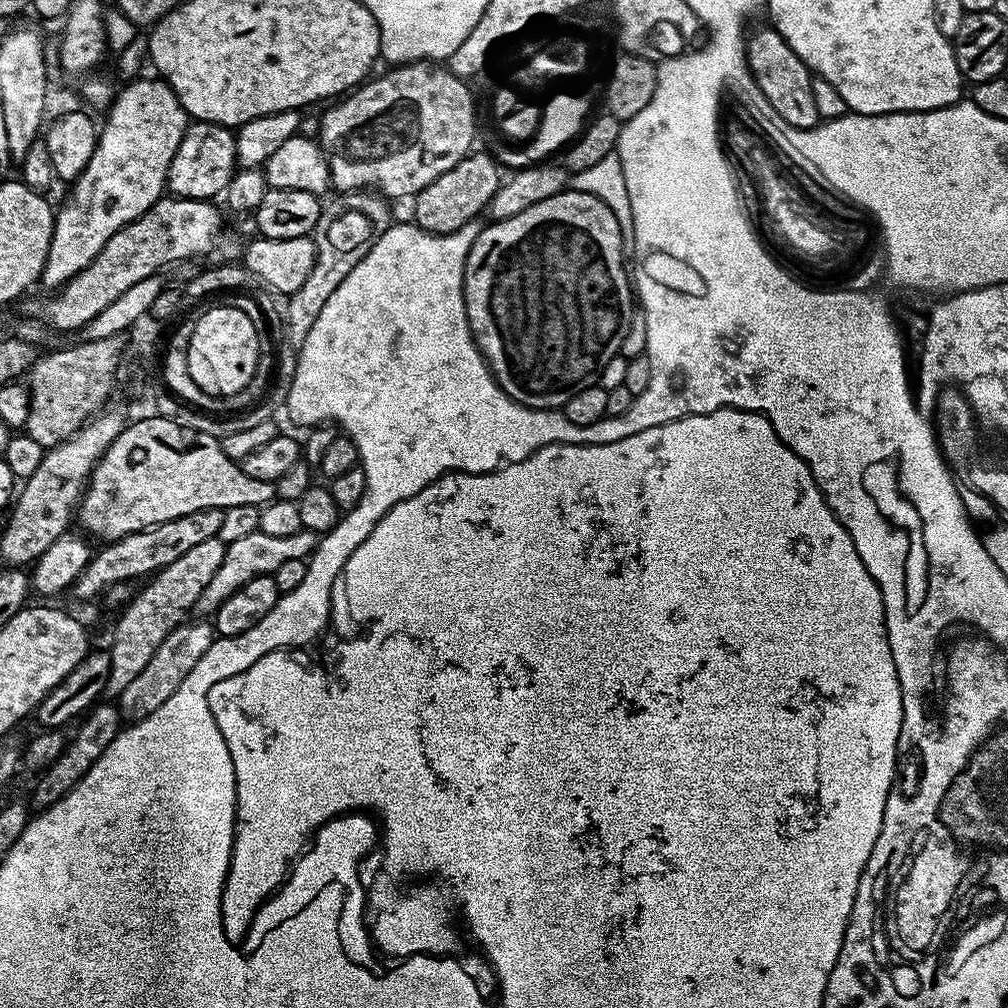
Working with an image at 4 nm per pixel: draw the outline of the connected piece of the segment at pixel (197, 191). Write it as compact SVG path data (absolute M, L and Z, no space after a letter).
M205 120L189 123L182 142L168 167L167 191L172 196L191 200L211 201L227 189L238 171L236 163L236 133L225 124L211 124Z

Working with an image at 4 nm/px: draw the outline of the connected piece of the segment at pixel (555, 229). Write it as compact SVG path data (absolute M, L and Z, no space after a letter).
M565 190L554 194L550 198L546 198L542 202L534 202L534 206L526 206L526 210L522 210L522 214L514 214L505 220L497 220L489 223L489 228L484 228L481 232L475 233L472 245L468 251L466 258L466 266L464 267L464 313L468 316L468 325L472 331L472 336L476 339L476 344L480 347L480 353L484 355L485 362L488 367L492 369L492 376L498 382L500 389L506 393L509 398L516 400L519 404L525 404L528 408L555 408L557 410L563 409L566 402L570 402L570 398L574 398L574 394L579 394L581 390L586 390L590 386L599 384L602 370L606 370L606 364L610 362L610 358L620 355L620 347L626 338L626 334L632 323L634 322L634 315L632 316L632 304L634 308L634 288L630 283L630 272L624 269L626 264L626 257L622 254L622 234L618 230L618 222L614 218L614 214L610 214L610 210L606 210L604 203L598 198L594 198L585 192L573 192Z

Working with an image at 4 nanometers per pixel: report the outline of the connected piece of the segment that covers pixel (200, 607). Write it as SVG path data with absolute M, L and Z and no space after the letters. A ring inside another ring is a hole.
M257 530L238 538L237 541L230 542L224 549L222 566L218 566L218 571L214 573L214 578L210 578L206 590L202 590L202 598L198 598L195 611L201 617L211 617L218 610L218 606L222 606L222 602L226 602L226 598L230 598L234 590L246 586L246 582L276 572L278 566L290 562L290 558L308 560L316 548L317 539L317 533L307 530L298 531L286 538L274 538L274 534L266 534Z

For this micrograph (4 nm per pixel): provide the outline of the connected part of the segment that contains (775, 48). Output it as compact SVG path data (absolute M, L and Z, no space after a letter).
M765 26L756 33L749 35L746 40L748 49L748 66L752 70L752 75L756 77L756 84L766 94L766 102L778 110L778 114L790 126L795 128L814 128L821 123L818 114L818 106L814 106L814 90L812 82L813 73L808 71L808 67L790 50L790 46L775 28Z

